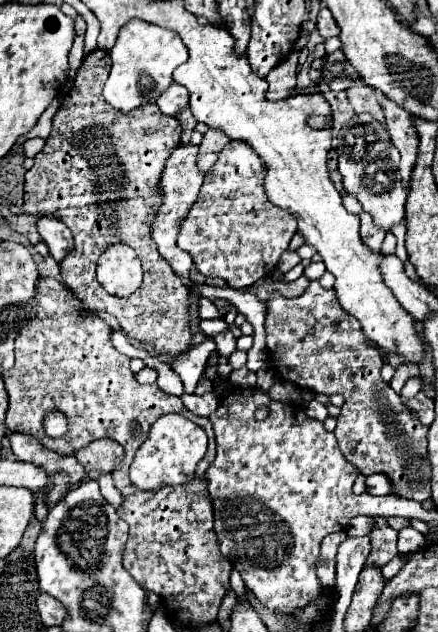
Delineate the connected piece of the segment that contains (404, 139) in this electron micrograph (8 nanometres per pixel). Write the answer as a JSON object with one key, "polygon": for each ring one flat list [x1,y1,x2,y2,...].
{"polygon":[[389,100,383,102,383,112,385,112,385,120,387,120,387,132,393,140,393,144,397,146,397,150,401,152,401,166,399,166,401,178,403,178,405,186,409,188,411,172,415,168,417,148,419,148,419,136,415,130,413,116]]}

